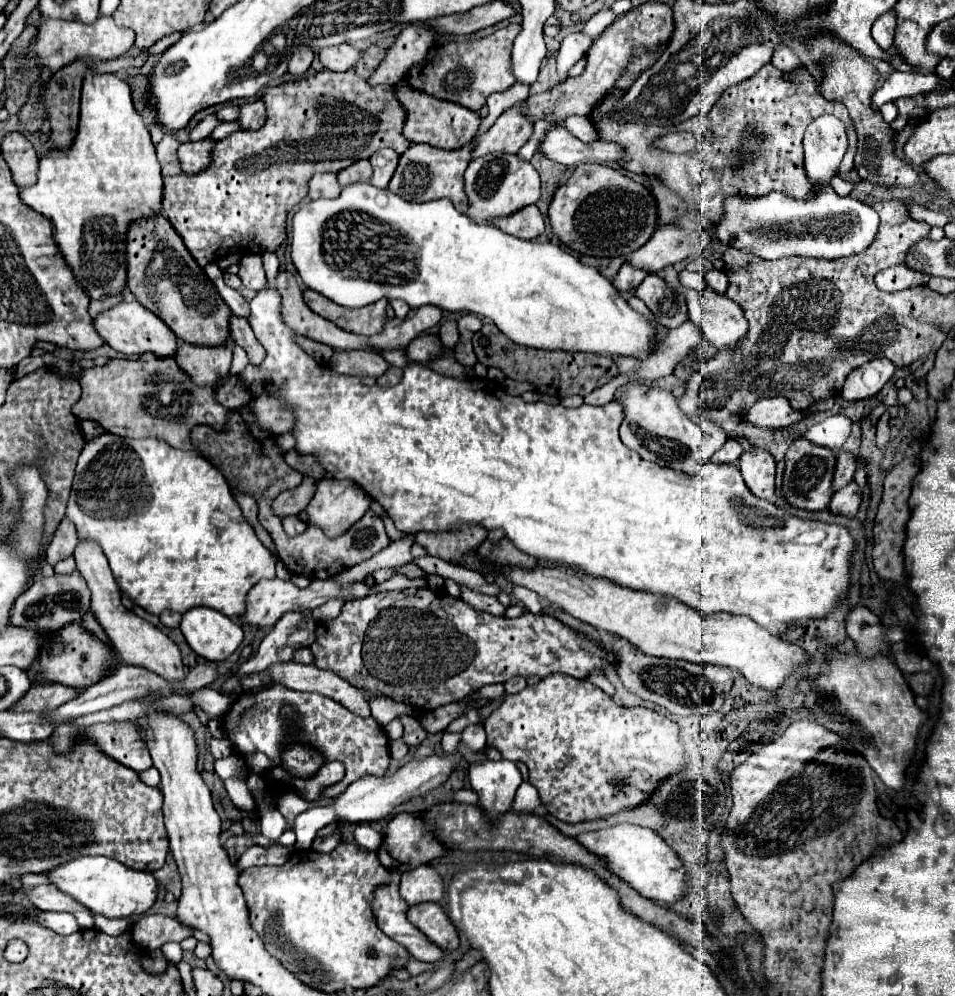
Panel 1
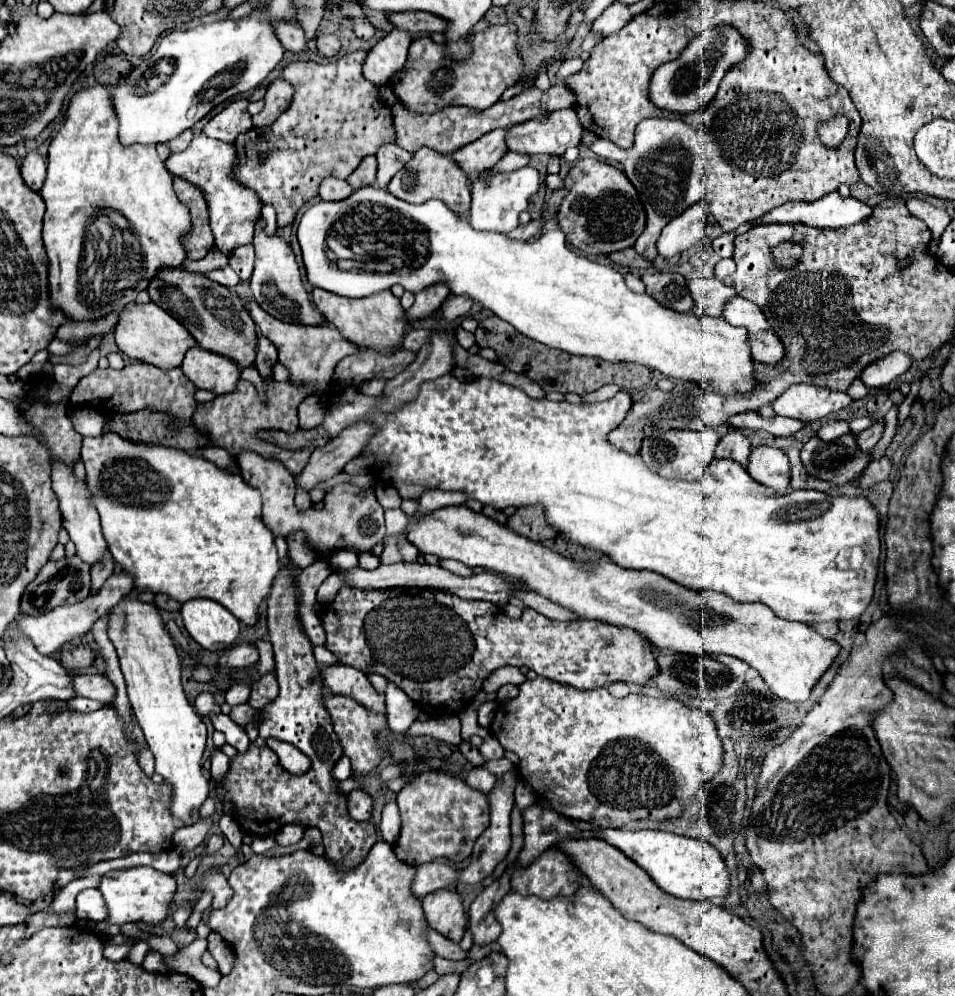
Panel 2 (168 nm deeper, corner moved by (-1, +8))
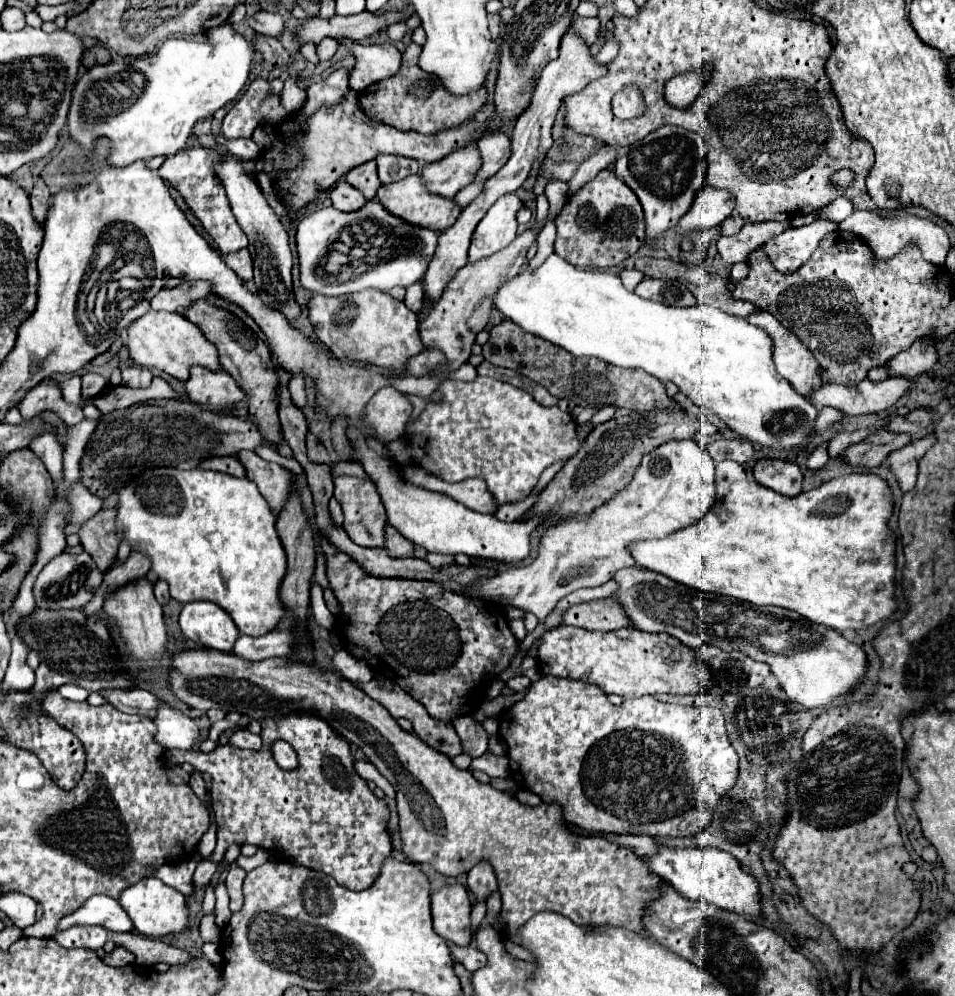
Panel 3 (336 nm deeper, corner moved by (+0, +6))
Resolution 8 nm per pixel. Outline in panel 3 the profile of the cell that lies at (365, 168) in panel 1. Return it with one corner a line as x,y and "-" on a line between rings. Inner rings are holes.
370,160
370,162
366,162
366,164
362,164
362,166
354,168
354,170
350,170
344,180
350,186
354,186
356,190
360,190
366,196
366,200
374,198
376,192
378,192
378,188
380,188
380,184
382,184
378,180
378,174
376,174
376,160

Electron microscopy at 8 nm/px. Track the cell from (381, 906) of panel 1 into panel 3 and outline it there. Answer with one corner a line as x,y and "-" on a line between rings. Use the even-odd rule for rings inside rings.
450,944
450,952
452,952
454,960
460,962
470,972
486,966
486,954
482,954
476,946
456,946
456,944

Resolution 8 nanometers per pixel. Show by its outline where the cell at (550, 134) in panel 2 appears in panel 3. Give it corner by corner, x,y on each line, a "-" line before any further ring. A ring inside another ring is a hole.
492,134
492,136
484,136
482,140
478,140
476,146
480,150
482,166
478,168
478,174
474,180
484,182
486,178
494,176
496,170
502,168
506,160
510,158
510,138
506,134

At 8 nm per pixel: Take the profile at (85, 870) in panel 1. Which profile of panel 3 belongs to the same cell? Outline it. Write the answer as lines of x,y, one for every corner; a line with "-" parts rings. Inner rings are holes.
150,876
150,878
142,878
138,884
126,888
118,900
122,904
122,908
128,912
128,916
132,918
136,930
144,936
152,936
152,938
162,938
168,934
178,934
178,932
186,932
190,928
188,924
188,906
186,906
186,898
184,894
180,894
178,890
166,886
162,880

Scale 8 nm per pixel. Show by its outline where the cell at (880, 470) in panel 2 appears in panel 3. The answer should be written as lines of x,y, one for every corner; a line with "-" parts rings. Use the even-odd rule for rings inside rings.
928,434
928,436
920,438
920,440
914,440
908,446
904,446
904,448
900,448
894,454
888,456
890,470
898,478
900,488
904,492
914,488
916,476
918,476
918,460
926,454
926,450
930,446
934,446
934,434

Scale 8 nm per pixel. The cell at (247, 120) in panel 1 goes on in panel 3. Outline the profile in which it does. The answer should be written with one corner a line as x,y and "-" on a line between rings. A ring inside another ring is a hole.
288,78
284,82
284,90
282,90
280,96
282,96
282,106
288,112
298,112
298,108
302,108
302,104
306,100
306,92
300,90
292,78

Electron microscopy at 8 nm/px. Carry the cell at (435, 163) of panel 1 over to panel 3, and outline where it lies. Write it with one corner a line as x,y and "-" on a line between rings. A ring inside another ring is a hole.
408,176
400,182
394,182
394,184
386,184
386,186
380,186
378,188
378,194
376,198
382,202
382,206
386,210
390,210
390,214
394,214
396,218
402,218
404,222
410,222
414,226
426,226
434,232
444,232
448,230
456,218
460,216
460,206
454,204
454,200
446,200
442,196
436,196
436,194
430,194
424,184
422,184
422,178
420,176

